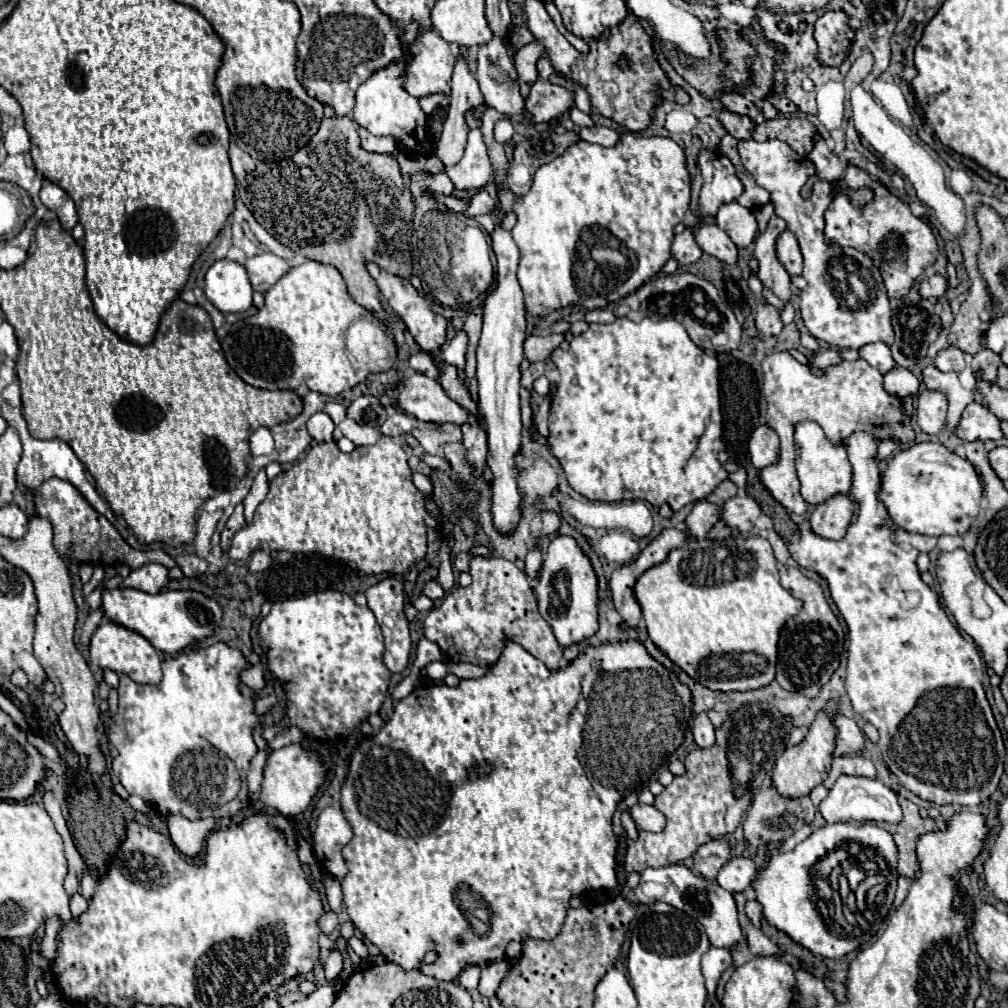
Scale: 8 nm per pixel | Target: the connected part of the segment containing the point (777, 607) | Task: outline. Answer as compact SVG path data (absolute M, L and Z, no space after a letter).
M742 536L742 540L692 538L690 548L676 548L666 562L646 570L636 582L634 592L652 642L696 682L722 692L758 690L774 680L780 630L802 608L802 600L780 586L772 546L760 536Z

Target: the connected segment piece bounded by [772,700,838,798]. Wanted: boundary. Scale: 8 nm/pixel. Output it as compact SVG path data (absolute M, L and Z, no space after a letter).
M830 700L826 704L826 708L816 714L814 722L808 728L806 738L800 744L796 744L796 746L786 748L784 754L776 760L774 770L772 770L772 782L774 782L774 788L782 796L786 796L786 798L800 798L804 794L810 794L810 790L814 786L824 782L824 778L826 778L826 774L830 770L830 764L832 764L834 748L836 748L836 728L832 724L836 714L838 714L838 702Z

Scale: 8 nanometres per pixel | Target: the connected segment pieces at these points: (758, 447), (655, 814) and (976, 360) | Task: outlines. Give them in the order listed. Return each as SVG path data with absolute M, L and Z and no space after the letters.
M758 426L750 436L748 450L750 450L752 464L754 464L756 470L762 470L770 464L776 464L778 452L780 452L778 434L768 426Z
M634 804L630 808L630 816L634 818L636 826L640 830L650 830L650 832L662 832L662 828L666 826L666 816L662 816L660 810L656 810L654 806L648 804Z
M982 348L970 360L970 366L974 370L974 376L976 378L982 378L982 380L996 380L996 372L998 372L998 366L1000 364L1002 364L1000 356L996 352L990 352L988 348Z

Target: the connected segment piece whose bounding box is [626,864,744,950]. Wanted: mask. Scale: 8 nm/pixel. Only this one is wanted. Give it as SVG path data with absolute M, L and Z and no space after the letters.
M684 864L646 868L641 874L640 885L632 889L632 894L629 893L626 900L636 905L652 904L655 901L666 902L678 910L684 910L686 914L696 914L696 918L704 924L712 946L738 950L740 942L744 940L742 930L738 926L738 910L736 910L732 894L720 888L718 882L712 882L712 880L706 880L704 876L694 874Z

